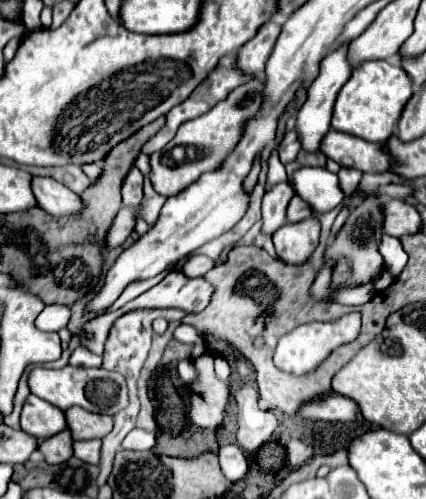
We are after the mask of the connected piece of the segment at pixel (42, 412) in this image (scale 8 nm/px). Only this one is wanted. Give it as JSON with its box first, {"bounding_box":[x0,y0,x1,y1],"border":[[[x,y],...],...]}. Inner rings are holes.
{"bounding_box":[21,395,67,441],"border":[[[29,395],[21,413],[21,429],[39,441],[45,441],[67,429],[65,413],[53,407],[53,403],[47,403],[37,395]]]}

